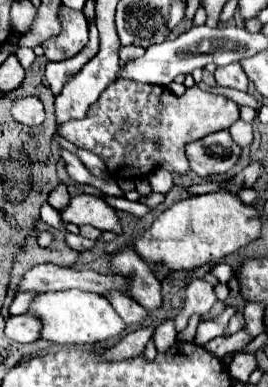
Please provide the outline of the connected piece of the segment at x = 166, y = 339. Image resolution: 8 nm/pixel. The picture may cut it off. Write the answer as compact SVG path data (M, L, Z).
M167 319L167 321L161 323L161 325L155 329L155 333L153 333L157 351L167 351L167 349L175 343L175 337L177 337L175 319Z

